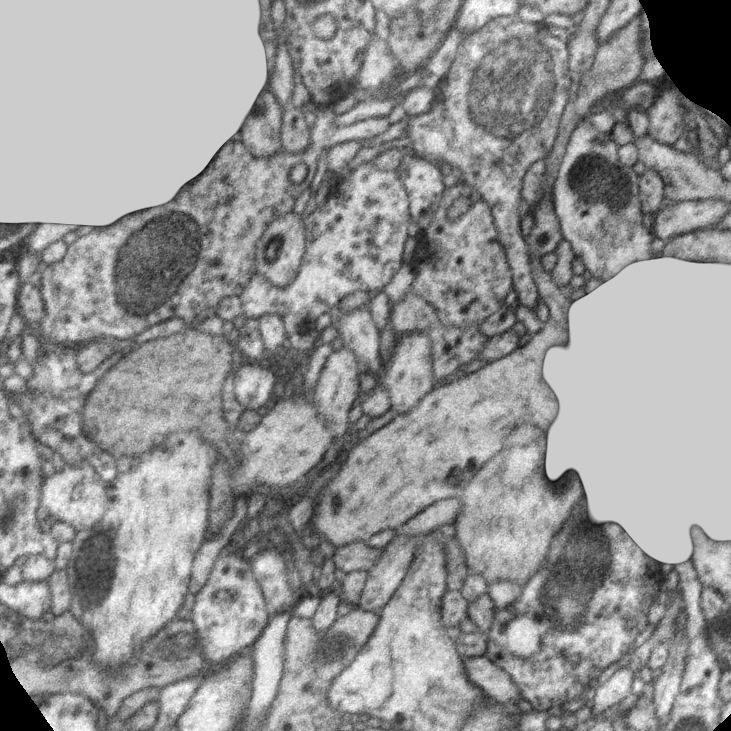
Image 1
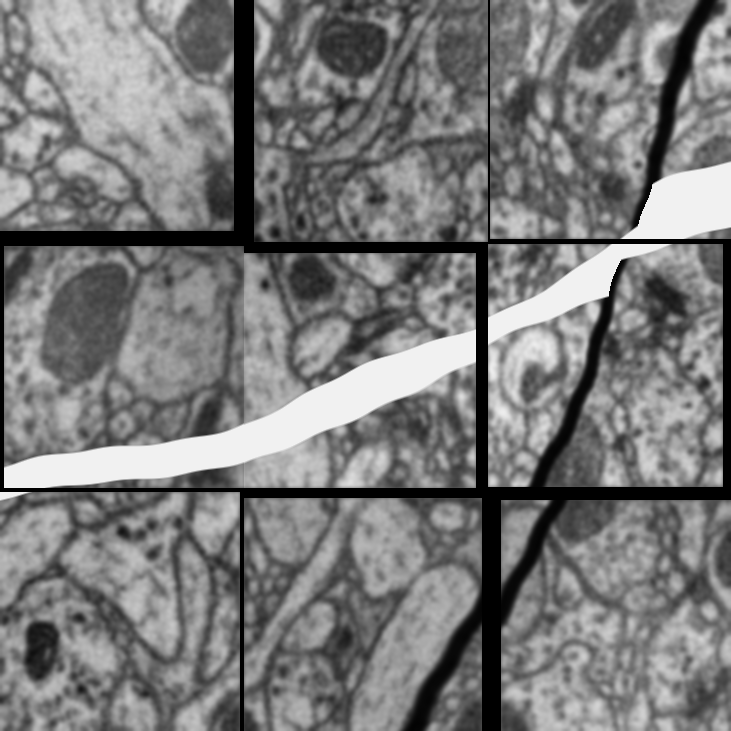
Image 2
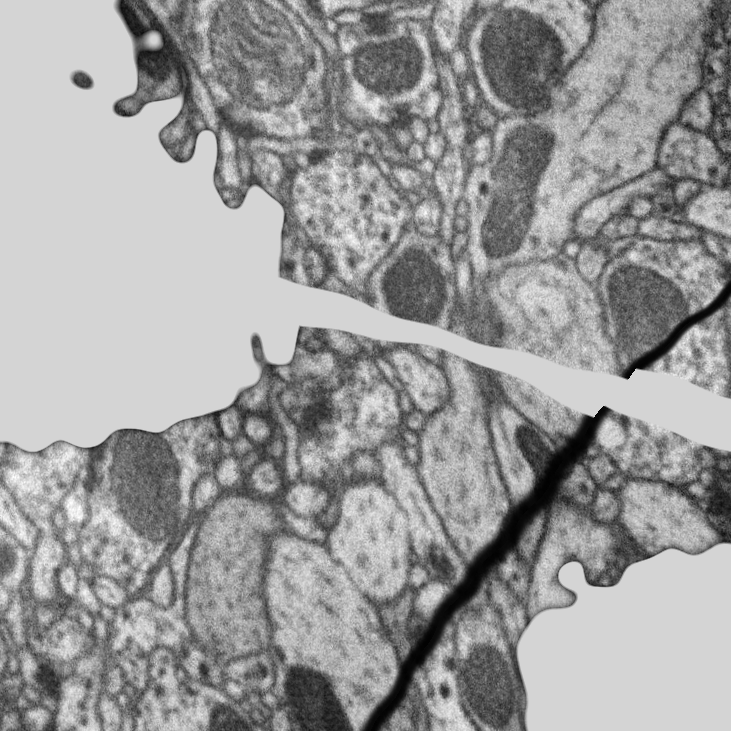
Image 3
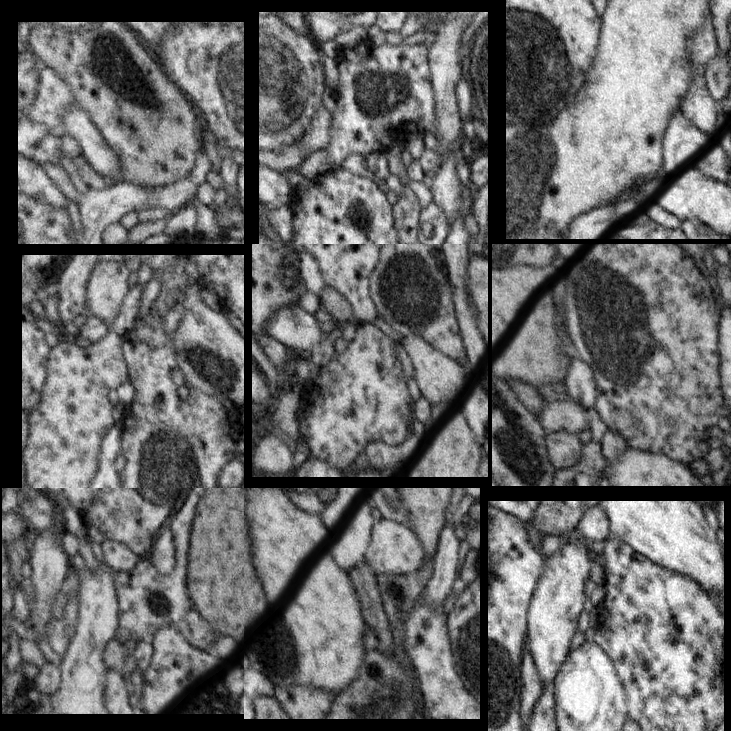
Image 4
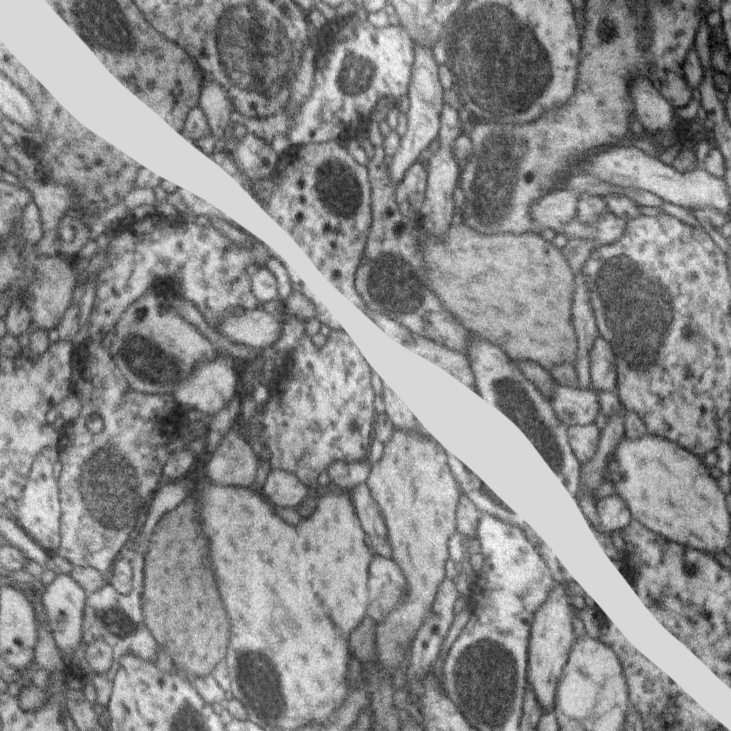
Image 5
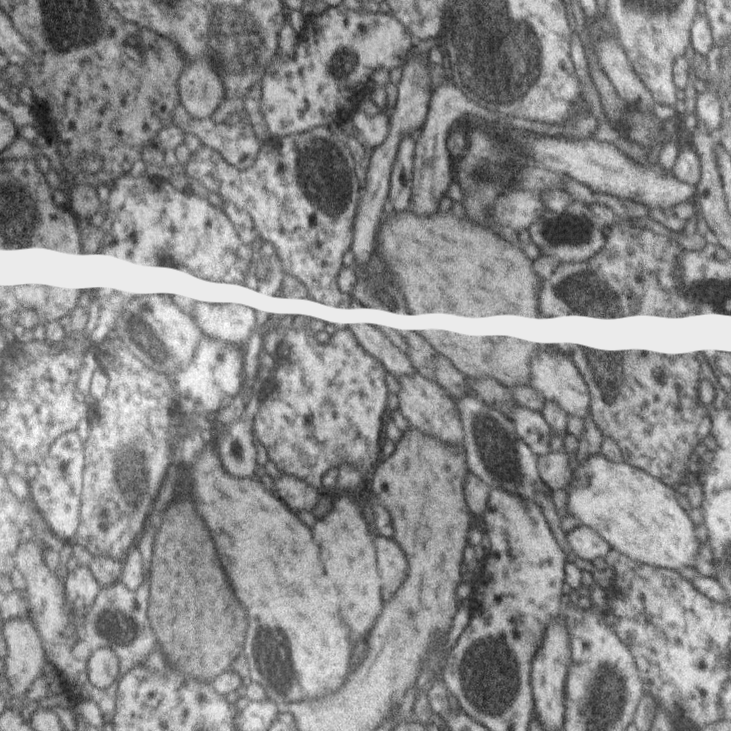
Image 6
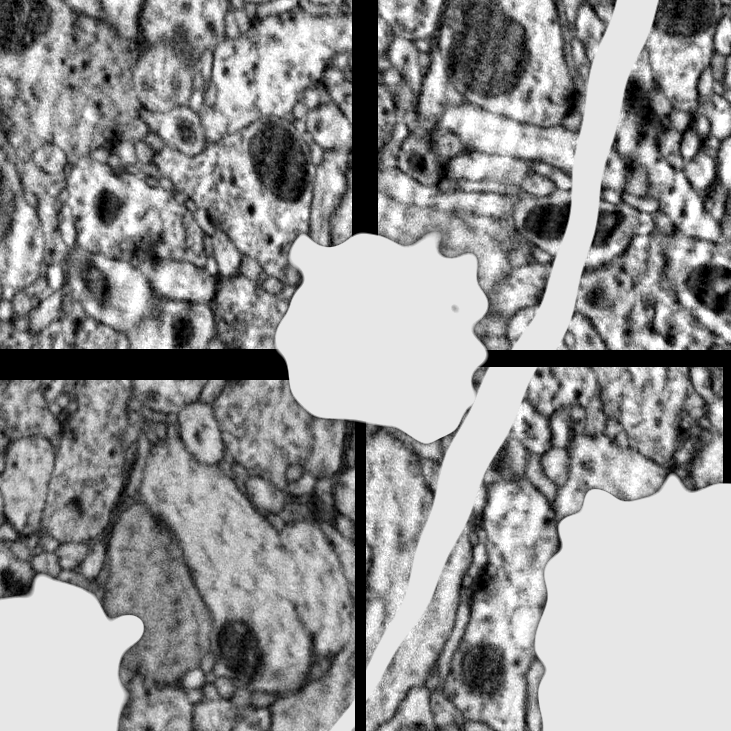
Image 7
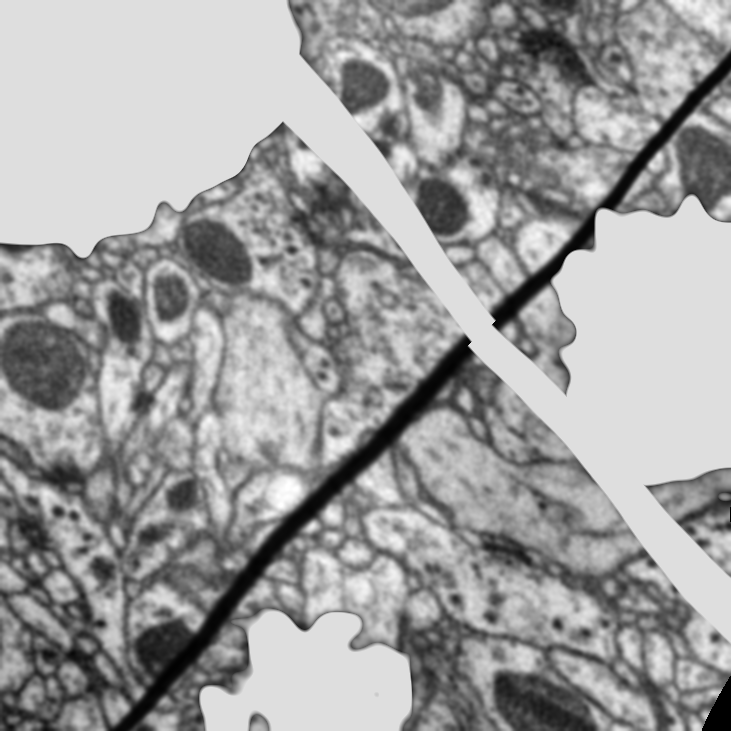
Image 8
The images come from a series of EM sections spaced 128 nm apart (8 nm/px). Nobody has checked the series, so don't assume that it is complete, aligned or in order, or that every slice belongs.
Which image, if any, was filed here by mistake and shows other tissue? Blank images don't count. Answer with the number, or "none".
none

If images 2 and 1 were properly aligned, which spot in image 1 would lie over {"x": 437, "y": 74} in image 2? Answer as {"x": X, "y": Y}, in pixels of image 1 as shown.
{"x": 516, "y": 142}

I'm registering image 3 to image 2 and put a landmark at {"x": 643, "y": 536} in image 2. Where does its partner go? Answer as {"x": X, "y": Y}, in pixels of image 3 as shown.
{"x": 97, "y": 537}

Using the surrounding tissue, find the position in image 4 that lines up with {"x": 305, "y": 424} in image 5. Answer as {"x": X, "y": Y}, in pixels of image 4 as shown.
{"x": 333, "y": 418}

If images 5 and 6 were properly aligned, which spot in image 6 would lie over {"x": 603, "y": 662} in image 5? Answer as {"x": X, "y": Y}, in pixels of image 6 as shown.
{"x": 613, "y": 659}

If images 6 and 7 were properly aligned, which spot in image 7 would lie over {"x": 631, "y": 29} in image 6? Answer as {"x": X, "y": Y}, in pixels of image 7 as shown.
{"x": 660, "y": 36}

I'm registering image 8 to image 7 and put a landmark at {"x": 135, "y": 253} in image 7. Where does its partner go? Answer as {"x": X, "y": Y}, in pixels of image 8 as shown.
{"x": 391, "y": 139}

